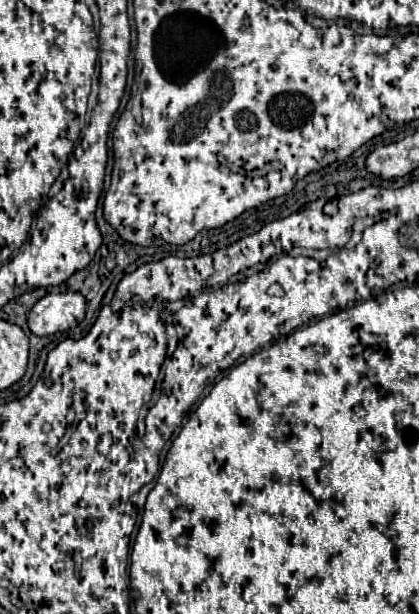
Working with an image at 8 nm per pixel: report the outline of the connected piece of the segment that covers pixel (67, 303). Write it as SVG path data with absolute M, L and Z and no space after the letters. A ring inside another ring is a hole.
M80 292L46 294L30 310L28 326L36 336L50 336L76 328L84 320L86 298Z

